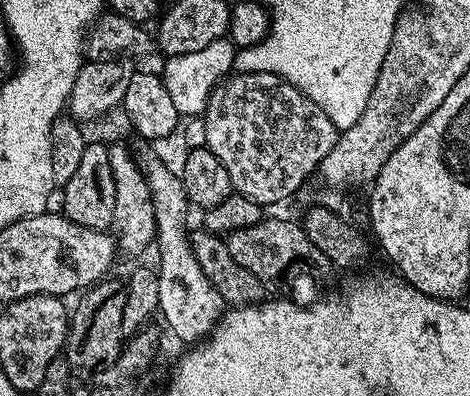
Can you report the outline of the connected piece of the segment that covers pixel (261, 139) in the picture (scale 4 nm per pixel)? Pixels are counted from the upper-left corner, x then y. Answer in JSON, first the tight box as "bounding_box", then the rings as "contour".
{"bounding_box":[205,74,339,208],"contour":[[[234,74],[227,77],[222,85],[214,89],[214,94],[206,105],[205,149],[211,150],[228,168],[230,185],[237,193],[268,208],[273,202],[290,198],[306,182],[310,173],[319,169],[324,156],[331,152],[339,133],[337,128],[324,116],[324,112],[304,92],[275,74]]]}

